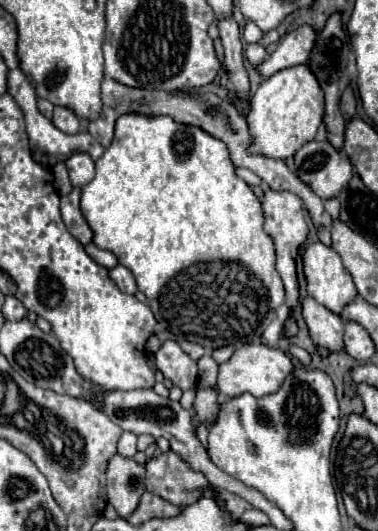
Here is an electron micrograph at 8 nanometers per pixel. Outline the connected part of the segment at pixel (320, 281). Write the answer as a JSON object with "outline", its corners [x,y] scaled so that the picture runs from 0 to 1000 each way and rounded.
{"outline":[[[817,460],[802,471],[802,516],[812,527],[812,554],[876,588],[902,588],[902,580],[944,557],[939,535],[923,508],[907,501],[902,482],[849,460]]]}

